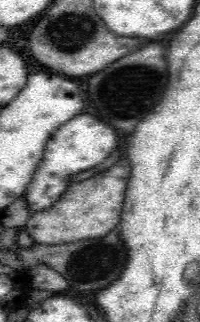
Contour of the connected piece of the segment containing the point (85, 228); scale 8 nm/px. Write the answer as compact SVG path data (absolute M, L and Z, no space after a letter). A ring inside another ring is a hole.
M122 159L118 165L114 165L102 175L68 185L62 199L59 199L52 207L30 214L25 223L25 231L32 237L34 243L46 245L76 243L76 241L108 235L118 228L120 211L123 208L122 201L124 201L130 177L130 163Z

